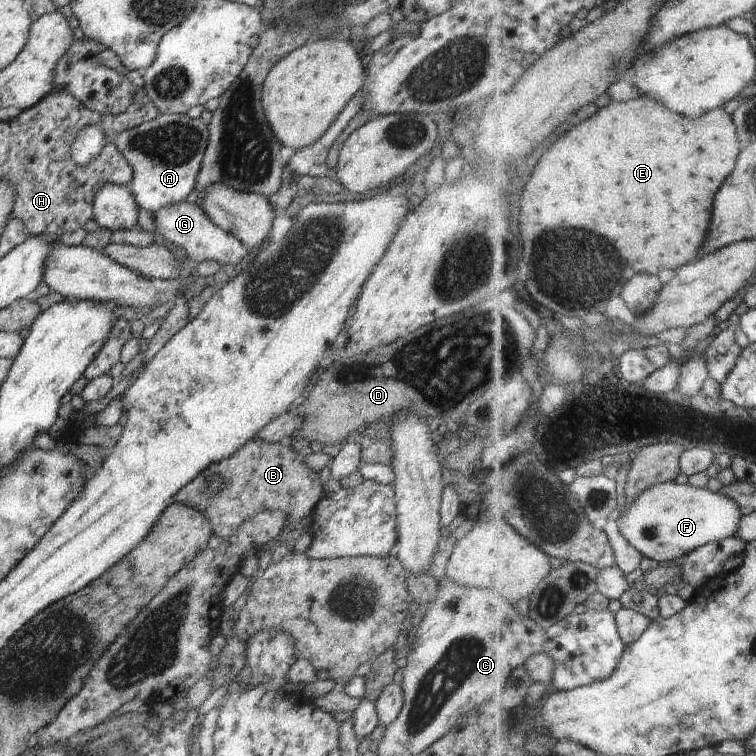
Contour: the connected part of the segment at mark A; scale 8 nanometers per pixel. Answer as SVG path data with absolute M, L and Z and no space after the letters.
M176 113L159 114L154 120L143 122L130 130L116 134L112 138L112 144L118 148L118 152L130 163L133 170L133 179L125 187L133 194L139 208L152 215L160 212L167 205L191 199L208 140L209 128L200 117L192 119L187 114Z

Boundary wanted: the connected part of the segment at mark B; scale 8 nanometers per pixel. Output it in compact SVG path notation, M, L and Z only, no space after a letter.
M254 438L250 442L246 442L238 452L234 452L234 456L208 466L202 474L198 474L192 482L170 498L170 503L186 504L205 514L206 518L210 520L213 534L220 539L232 536L232 533L240 528L244 520L264 511L280 510L280 512L284 512L286 527L290 526L294 522L310 516L312 508L324 495L318 474L304 464L304 458L305 456L294 451L289 443L262 442L260 438Z

